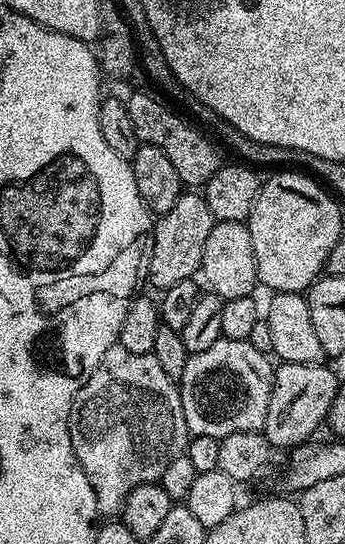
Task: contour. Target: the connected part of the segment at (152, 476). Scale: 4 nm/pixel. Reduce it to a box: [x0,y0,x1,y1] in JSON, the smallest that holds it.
[70,344,191,515]

